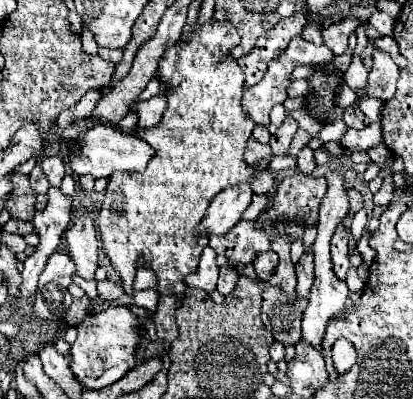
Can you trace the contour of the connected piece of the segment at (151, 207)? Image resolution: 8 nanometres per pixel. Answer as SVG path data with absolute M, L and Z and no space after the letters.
M209 21L209 23L203 23L201 27L195 25L193 31L191 31L191 37L179 39L171 49L167 49L167 53L163 53L163 57L159 59L157 73L155 73L156 77L159 79L159 83L167 89L167 105L165 105L163 117L161 117L161 121L159 121L155 127L151 127L151 129L135 129L135 135L139 135L143 141L147 141L147 143L155 149L155 155L151 157L151 161L149 161L149 165L147 165L147 169L145 169L143 173L125 173L125 171L115 171L115 173L111 173L109 185L107 185L107 189L105 189L105 201L103 201L103 209L101 209L101 213L99 213L99 233L101 233L101 241L103 241L103 251L109 255L113 269L119 273L121 283L123 283L123 287L125 287L125 293L127 293L127 295L133 295L133 279L135 279L135 269L137 269L135 261L137 261L139 255L145 255L147 267L153 269L155 275L157 275L157 287L155 287L155 289L159 291L159 305L157 305L157 311L153 313L153 321L155 321L155 325L157 325L157 341L153 341L153 343L147 345L147 355L149 355L149 357L161 357L163 353L167 353L169 345L171 345L171 343L175 341L175 337L177 337L175 309L183 303L183 295L185 295L183 291L187 289L183 281L185 281L185 277L187 277L189 273L195 273L197 263L199 263L199 257L201 257L201 249L205 249L205 245L207 245L207 237L195 237L195 225L199 225L199 221L203 219L203 213L207 211L207 205L209 205L209 203L213 201L213 197L215 197L217 193L221 193L223 189L235 187L235 185L239 185L239 183L247 183L247 181L251 181L251 177L255 177L255 179L253 179L253 181L255 181L255 187L253 187L255 194L267 193L271 191L271 188L275 188L277 185L275 178L269 171L254 171L245 161L243 161L246 143L249 137L251 137L251 131L253 131L255 123L253 123L253 119L249 117L249 113L241 107L241 93L243 93L245 77L243 77L243 71L241 71L239 65L237 65L237 59L231 57L231 53L229 53L229 47L235 47L239 41L241 41L241 37L239 37L239 33L235 31L235 27L233 27L229 21L223 21L223 23Z

